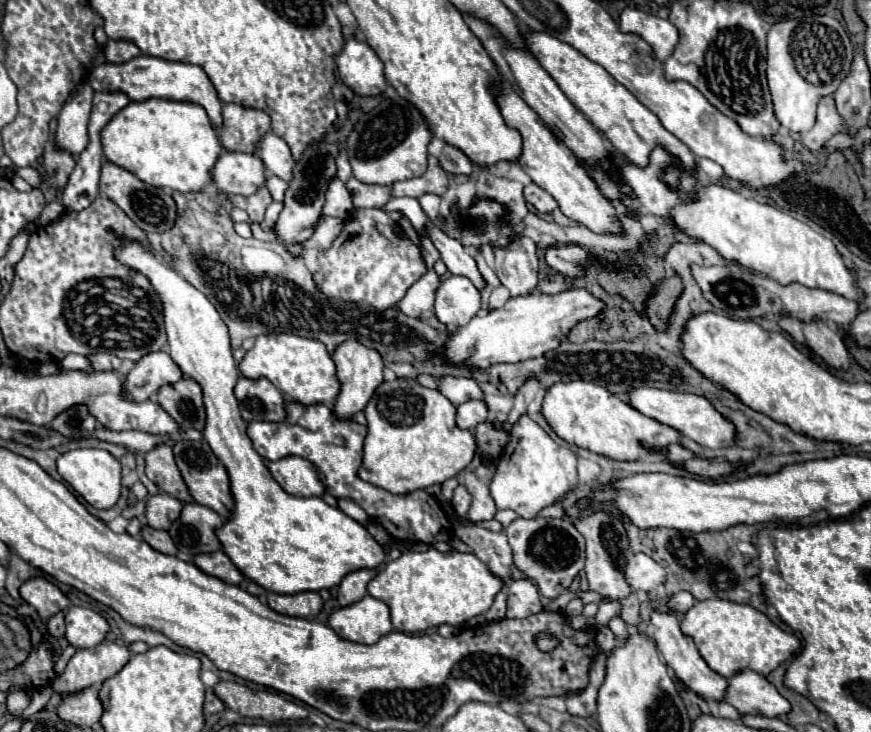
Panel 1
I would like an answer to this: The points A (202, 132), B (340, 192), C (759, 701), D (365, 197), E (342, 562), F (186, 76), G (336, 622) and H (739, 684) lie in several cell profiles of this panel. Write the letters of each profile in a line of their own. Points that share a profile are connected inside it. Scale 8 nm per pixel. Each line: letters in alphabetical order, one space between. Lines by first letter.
A
B
C H
D
E
F
G

